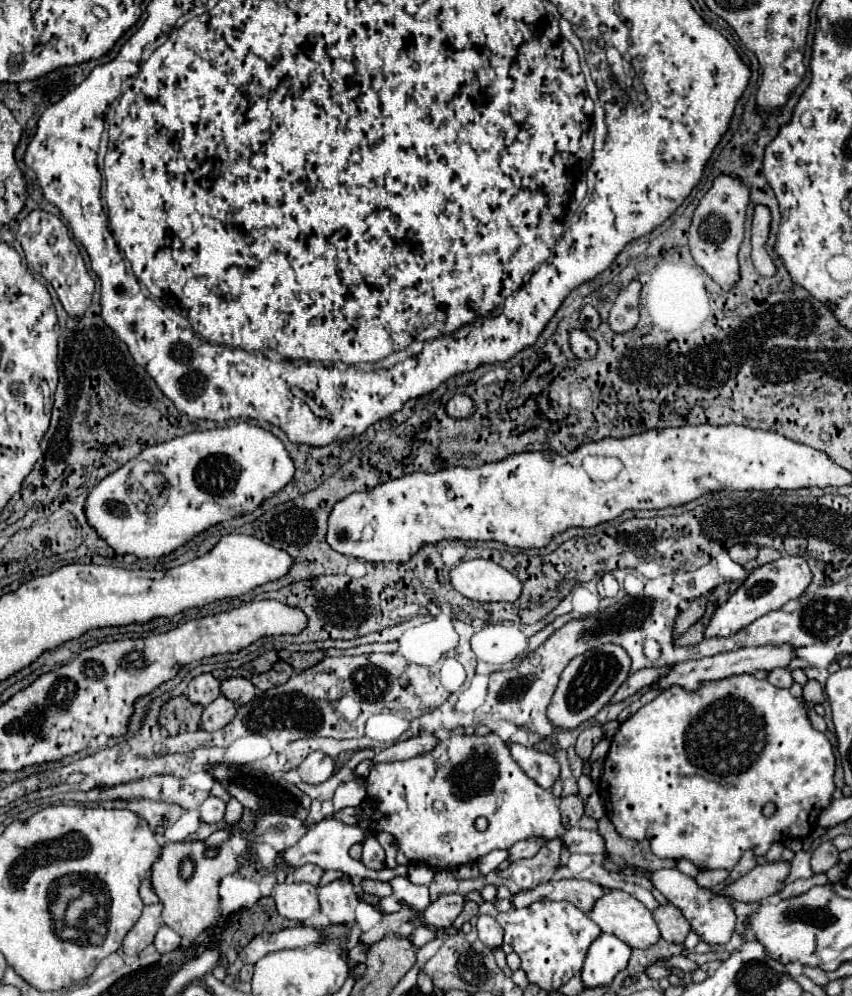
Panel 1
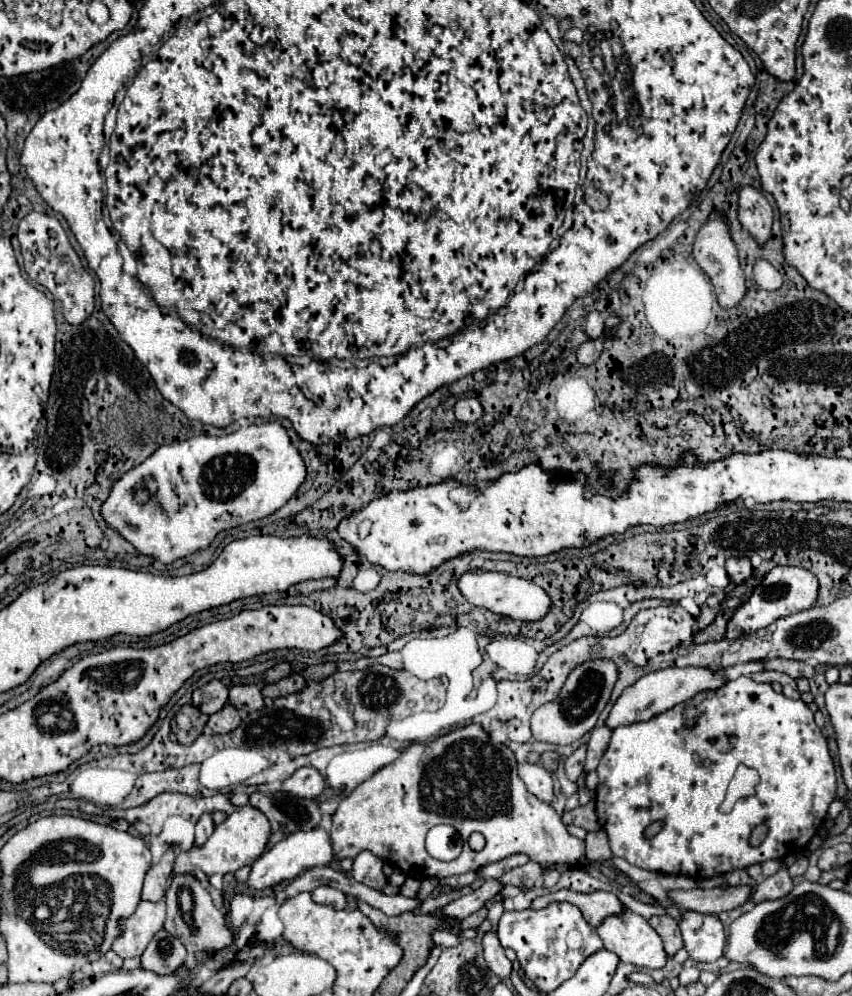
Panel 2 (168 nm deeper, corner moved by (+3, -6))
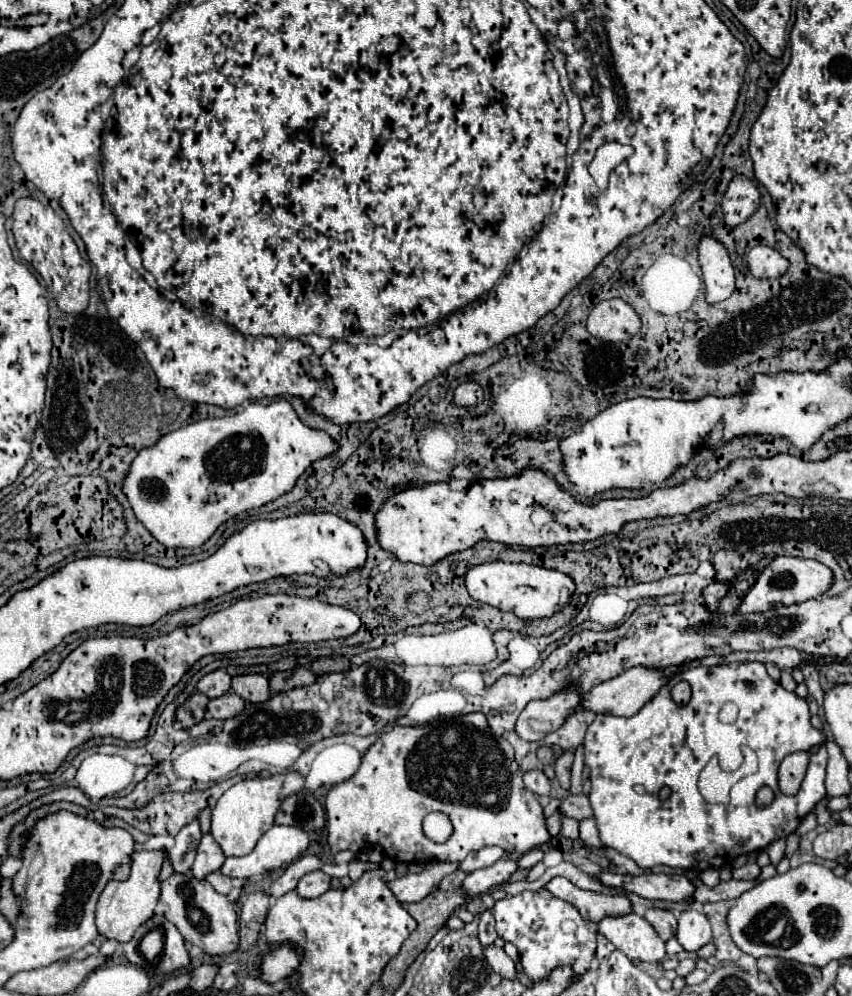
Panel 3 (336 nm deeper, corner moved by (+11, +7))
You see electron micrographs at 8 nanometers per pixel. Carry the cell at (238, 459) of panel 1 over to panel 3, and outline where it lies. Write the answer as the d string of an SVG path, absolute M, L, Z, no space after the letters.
M285 399L269 405L251 403L237 415L189 423L163 435L153 447L141 449L121 481L121 491L129 499L137 521L141 521L163 547L201 547L221 523L291 491L297 477L313 461L335 451L337 445L331 437L325 431L305 427Z

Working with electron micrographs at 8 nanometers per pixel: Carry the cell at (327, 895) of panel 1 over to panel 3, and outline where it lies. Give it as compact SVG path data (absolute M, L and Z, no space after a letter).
M313 871L313 873L307 873L305 877L299 879L297 893L301 897L311 899L311 897L323 895L329 889L329 885L331 885L331 877L329 875L325 875L323 871Z

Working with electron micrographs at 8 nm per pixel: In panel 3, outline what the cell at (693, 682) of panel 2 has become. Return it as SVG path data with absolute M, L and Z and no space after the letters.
M633 667L633 669L627 669L625 673L609 679L609 681L603 681L601 685L593 687L589 699L583 699L581 705L585 709L595 711L595 713L611 713L611 715L619 715L619 717L631 717L637 711L641 711L643 705L647 705L667 681L669 681L669 677L663 673L663 669Z

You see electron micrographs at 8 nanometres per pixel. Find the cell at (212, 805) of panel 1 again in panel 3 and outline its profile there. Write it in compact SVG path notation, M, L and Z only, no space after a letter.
M191 821L189 825L185 825L177 837L175 837L175 847L169 851L169 859L171 865L177 873L189 873L189 869L193 867L195 861L195 853L197 853L197 845L201 841L201 829L199 829L199 821Z

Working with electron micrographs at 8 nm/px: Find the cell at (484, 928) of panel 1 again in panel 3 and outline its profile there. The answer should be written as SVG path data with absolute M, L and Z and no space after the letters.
M487 945L487 947L483 947L483 955L495 973L499 973L501 977L507 977L507 979L515 979L515 963L501 947Z

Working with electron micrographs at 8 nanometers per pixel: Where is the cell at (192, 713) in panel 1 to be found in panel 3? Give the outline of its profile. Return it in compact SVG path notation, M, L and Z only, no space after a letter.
M193 693L187 697L187 701L183 705L177 707L175 711L175 717L177 721L183 725L183 727L193 727L197 725L203 715L205 715L205 705L207 705L207 697L203 693Z

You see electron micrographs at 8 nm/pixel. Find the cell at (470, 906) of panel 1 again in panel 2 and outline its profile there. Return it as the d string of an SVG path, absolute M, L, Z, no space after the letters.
M483 906L481 910L473 912L469 918L465 918L465 920L461 922L461 930L467 930L467 928L477 928L477 926L479 926L485 918L487 918L487 908Z

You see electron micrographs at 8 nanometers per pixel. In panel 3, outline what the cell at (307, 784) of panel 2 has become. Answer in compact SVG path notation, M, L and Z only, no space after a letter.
M297 771L271 775L267 779L243 779L235 783L231 789L227 789L217 805L213 807L213 819L211 819L211 835L219 843L225 857L241 857L253 851L259 837L273 827L273 817L277 813L277 799L283 799L287 795L299 793L305 787L305 777Z

